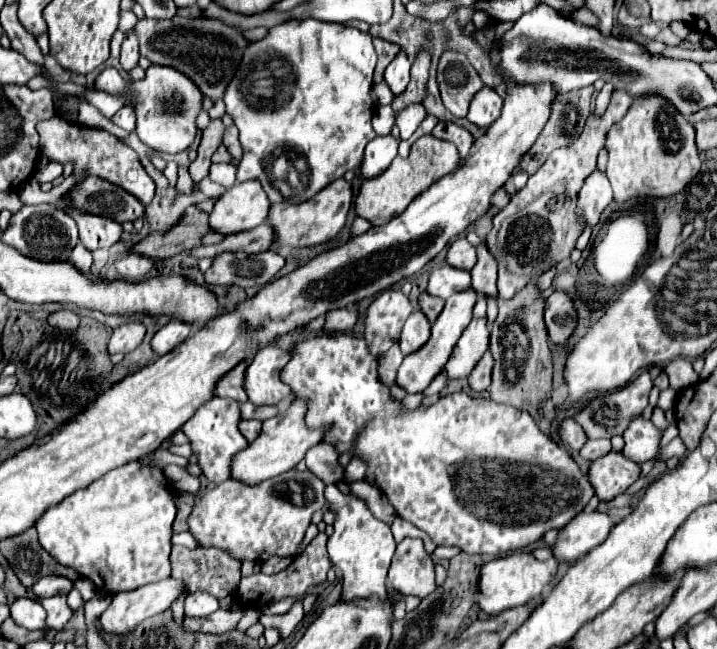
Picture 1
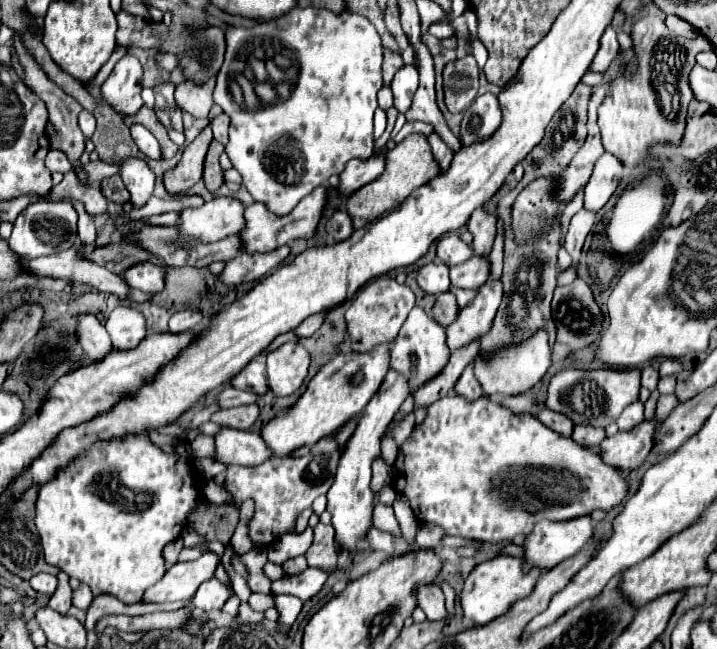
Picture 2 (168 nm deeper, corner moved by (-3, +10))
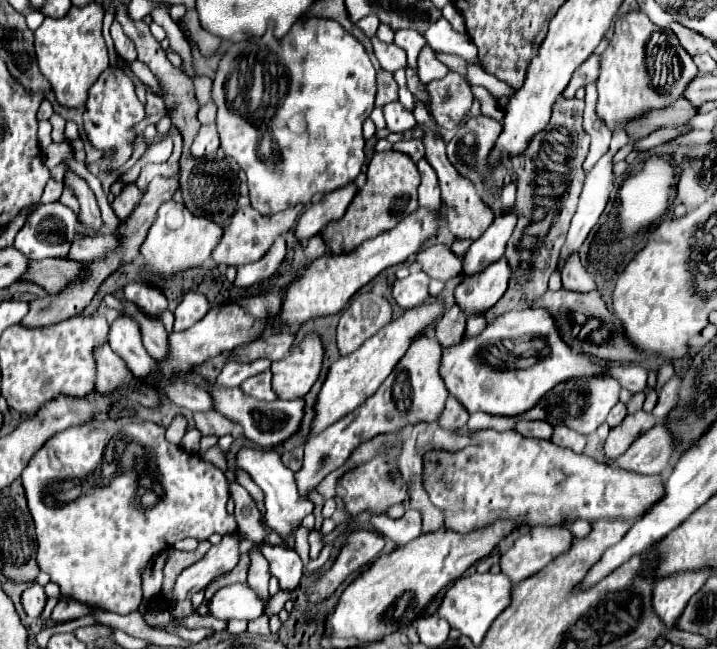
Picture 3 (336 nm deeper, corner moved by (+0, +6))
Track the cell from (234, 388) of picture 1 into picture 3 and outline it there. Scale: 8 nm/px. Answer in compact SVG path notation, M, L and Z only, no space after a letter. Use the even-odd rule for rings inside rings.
M263 371L263 373L247 379L241 385L241 391L255 397L255 399L261 399L261 401L275 401L277 399L277 395L271 387L271 373L269 371Z

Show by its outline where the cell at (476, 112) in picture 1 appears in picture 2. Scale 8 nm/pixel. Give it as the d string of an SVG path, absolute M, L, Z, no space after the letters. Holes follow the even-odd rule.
M484 93L476 97L462 119L462 145L470 145L472 141L490 137L490 133L494 133L494 129L500 125L500 119L500 105L494 93Z

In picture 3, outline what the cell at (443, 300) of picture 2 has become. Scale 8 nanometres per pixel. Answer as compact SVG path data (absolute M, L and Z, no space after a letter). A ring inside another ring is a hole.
M453 305L445 313L445 317L441 317L441 321L437 321L437 325L435 325L437 341L443 347L453 345L453 341L461 341L461 337L465 333L465 321L467 321L467 315L457 305Z

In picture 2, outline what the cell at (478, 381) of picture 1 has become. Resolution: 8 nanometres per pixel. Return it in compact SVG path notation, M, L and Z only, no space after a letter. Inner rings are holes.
M470 363L470 365L464 369L462 377L460 377L458 383L456 383L456 393L464 395L464 397L468 397L468 399L476 399L476 397L482 395L480 381L474 377L474 363Z

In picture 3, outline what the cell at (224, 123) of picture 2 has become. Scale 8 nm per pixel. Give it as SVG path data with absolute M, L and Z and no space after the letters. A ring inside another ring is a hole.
M203 125L191 145L191 155L195 157L203 157L203 155L211 155L219 149L219 133L215 129L215 125Z

